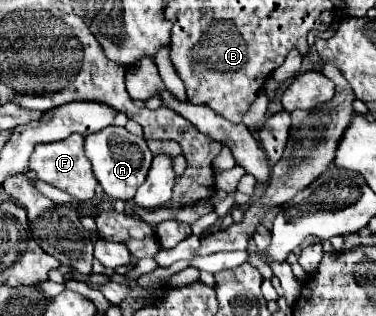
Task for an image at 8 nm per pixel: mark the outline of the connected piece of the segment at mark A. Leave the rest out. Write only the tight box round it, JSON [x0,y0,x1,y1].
[85,128,153,212]

